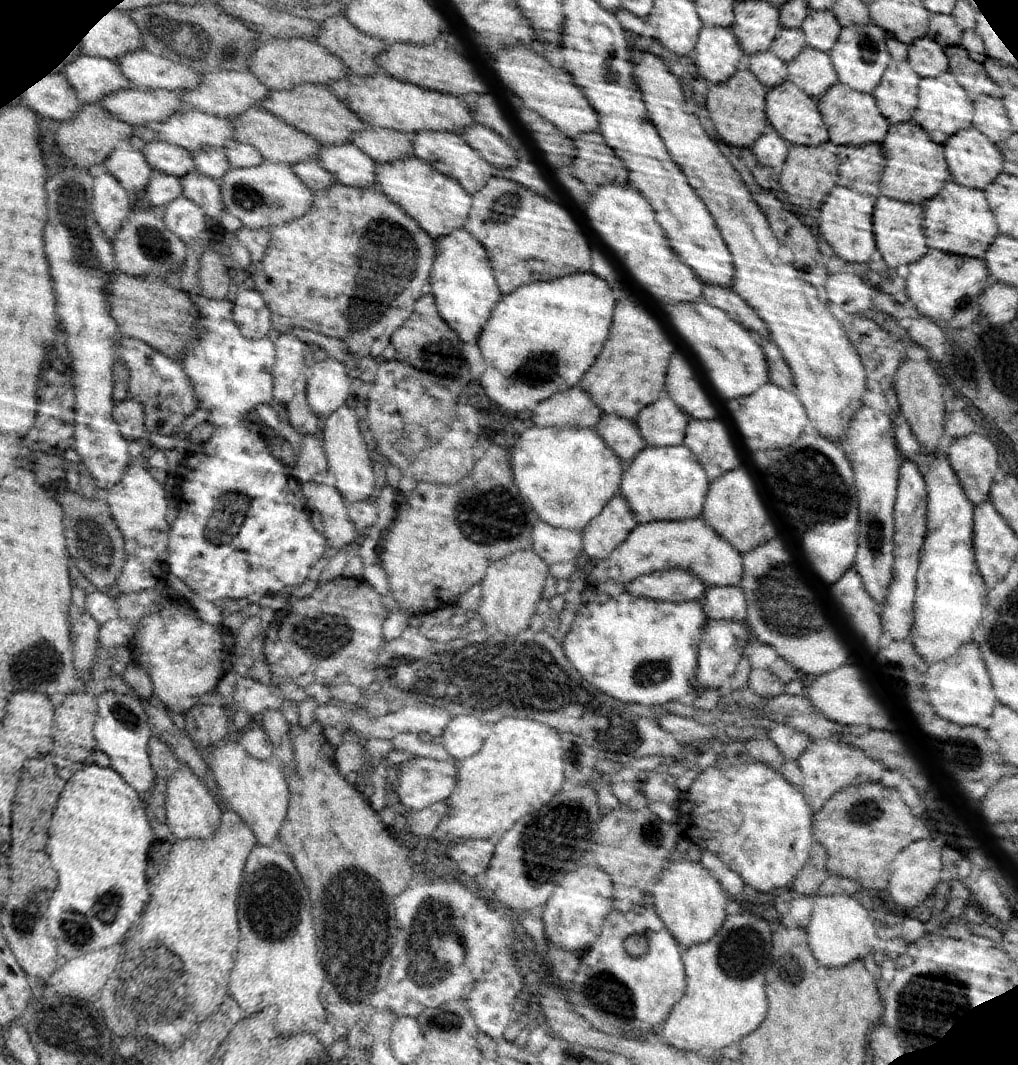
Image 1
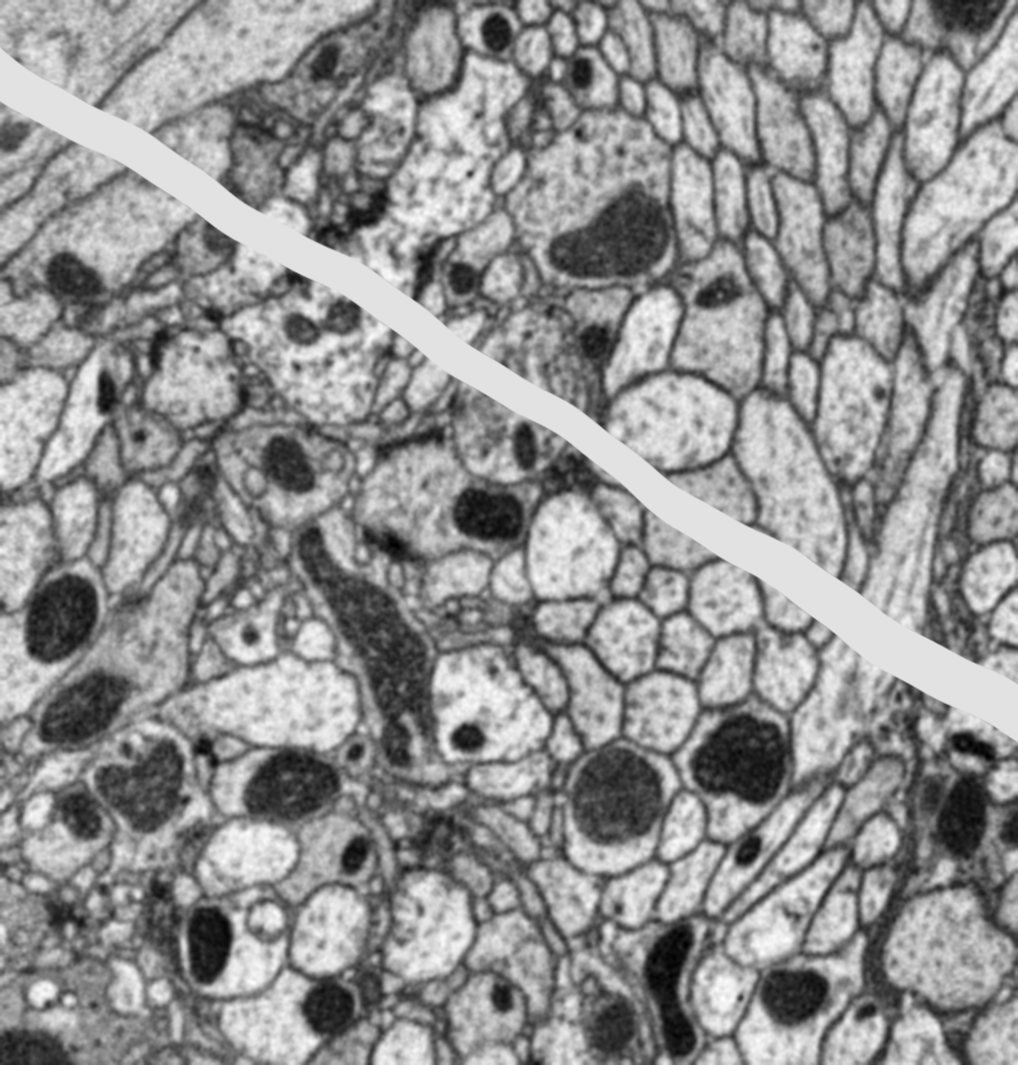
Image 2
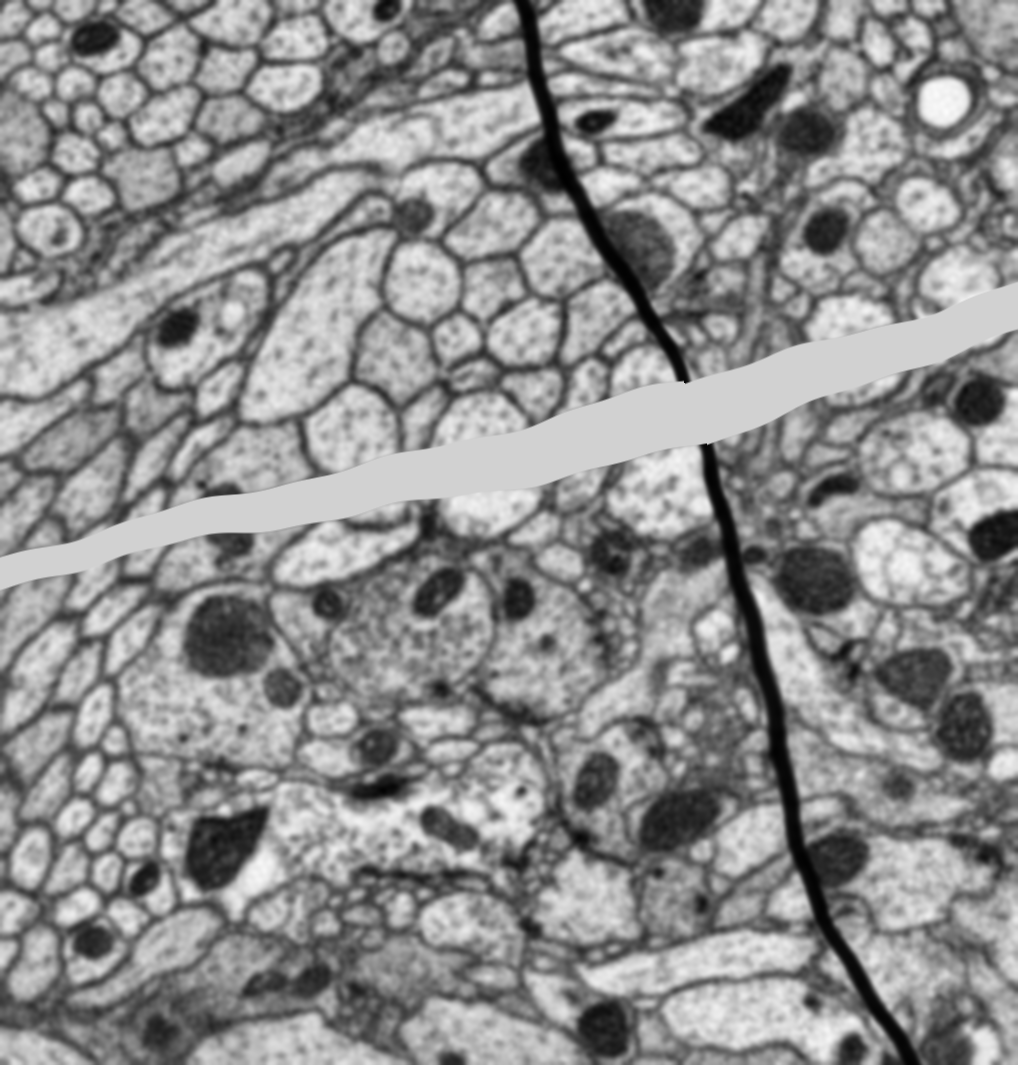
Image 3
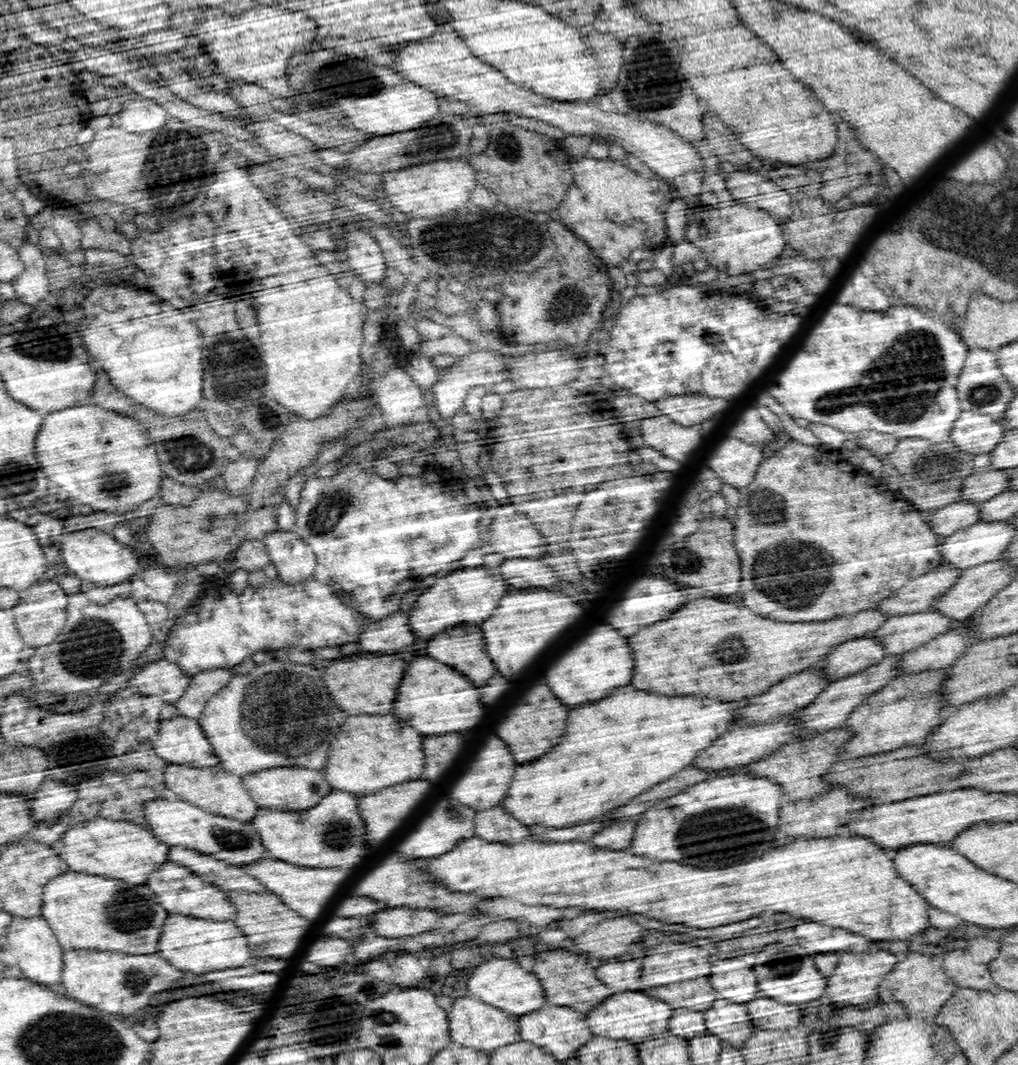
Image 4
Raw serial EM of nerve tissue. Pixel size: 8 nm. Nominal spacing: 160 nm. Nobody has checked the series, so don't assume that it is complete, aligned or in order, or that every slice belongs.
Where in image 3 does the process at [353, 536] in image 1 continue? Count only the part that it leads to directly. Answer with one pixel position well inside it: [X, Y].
[446, 749]

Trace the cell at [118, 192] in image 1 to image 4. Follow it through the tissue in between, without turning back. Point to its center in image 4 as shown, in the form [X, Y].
[1016, 363]

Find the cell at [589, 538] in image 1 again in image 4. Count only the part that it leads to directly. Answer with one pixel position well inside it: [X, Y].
[465, 650]

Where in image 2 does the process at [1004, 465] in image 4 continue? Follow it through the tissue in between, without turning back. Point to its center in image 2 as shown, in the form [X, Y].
[561, 25]

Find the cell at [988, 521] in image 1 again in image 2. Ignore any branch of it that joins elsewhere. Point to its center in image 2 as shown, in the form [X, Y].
[837, 921]

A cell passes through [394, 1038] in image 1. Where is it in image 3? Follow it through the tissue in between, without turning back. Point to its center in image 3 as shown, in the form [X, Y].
[1005, 766]

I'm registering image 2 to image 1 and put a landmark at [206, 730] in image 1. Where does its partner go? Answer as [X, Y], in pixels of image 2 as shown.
[151, 443]

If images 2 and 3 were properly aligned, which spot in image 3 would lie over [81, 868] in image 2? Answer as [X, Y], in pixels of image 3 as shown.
[1010, 683]

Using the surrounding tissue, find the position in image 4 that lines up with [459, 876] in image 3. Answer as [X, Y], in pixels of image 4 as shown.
[726, 286]

